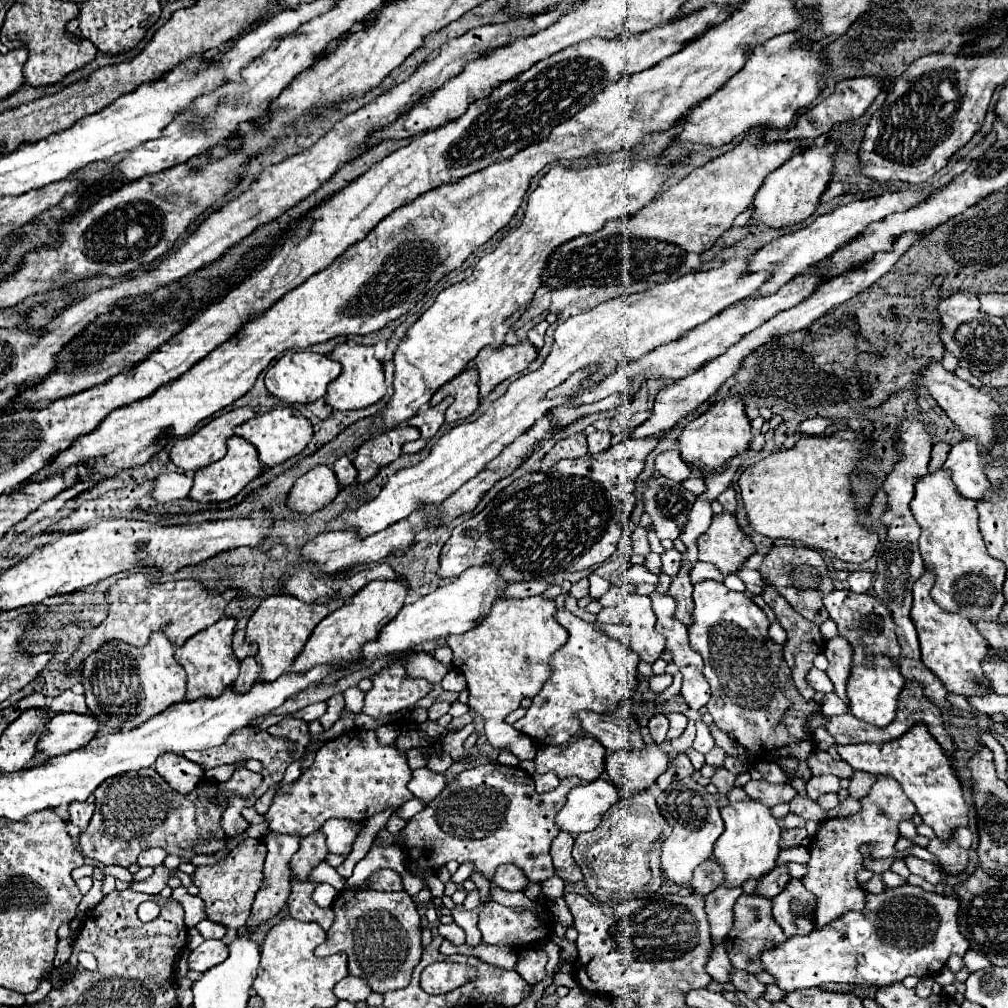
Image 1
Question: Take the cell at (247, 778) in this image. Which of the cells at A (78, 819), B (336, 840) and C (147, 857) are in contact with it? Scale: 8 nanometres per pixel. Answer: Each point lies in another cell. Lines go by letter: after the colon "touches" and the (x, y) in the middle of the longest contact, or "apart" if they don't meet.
A: touches (90, 817)
B: apart
C: touches (152, 847)

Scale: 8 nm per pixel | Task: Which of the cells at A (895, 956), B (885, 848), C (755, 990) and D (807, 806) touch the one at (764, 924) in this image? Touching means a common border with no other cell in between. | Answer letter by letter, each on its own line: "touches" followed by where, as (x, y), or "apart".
A: touches (768, 948)
B: apart
C: touches (742, 969)
D: apart

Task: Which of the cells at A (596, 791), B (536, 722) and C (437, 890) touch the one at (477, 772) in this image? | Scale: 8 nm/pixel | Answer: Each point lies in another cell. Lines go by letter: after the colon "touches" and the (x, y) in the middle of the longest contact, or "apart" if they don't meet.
A: touches (564, 805)
B: apart
C: touches (428, 886)

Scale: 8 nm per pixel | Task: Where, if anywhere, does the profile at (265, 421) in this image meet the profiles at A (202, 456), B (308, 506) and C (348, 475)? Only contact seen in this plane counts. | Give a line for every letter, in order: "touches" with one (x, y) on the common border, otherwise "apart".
A: touches (244, 421)
B: apart
C: apart

